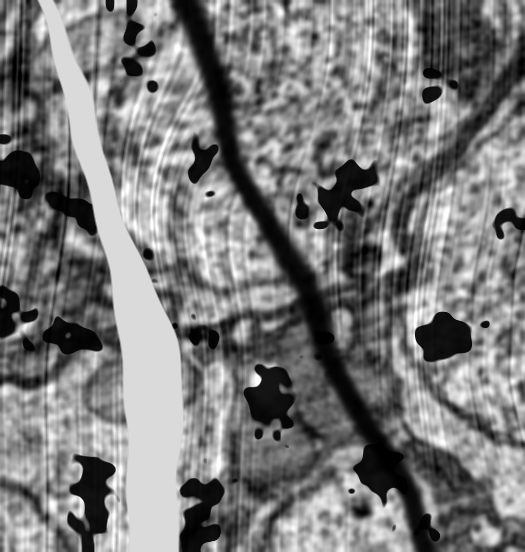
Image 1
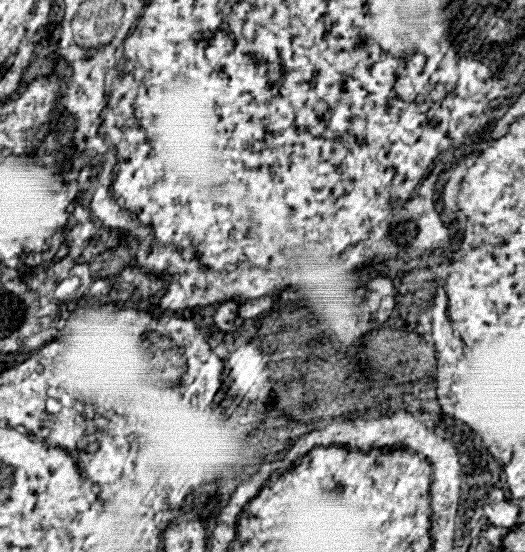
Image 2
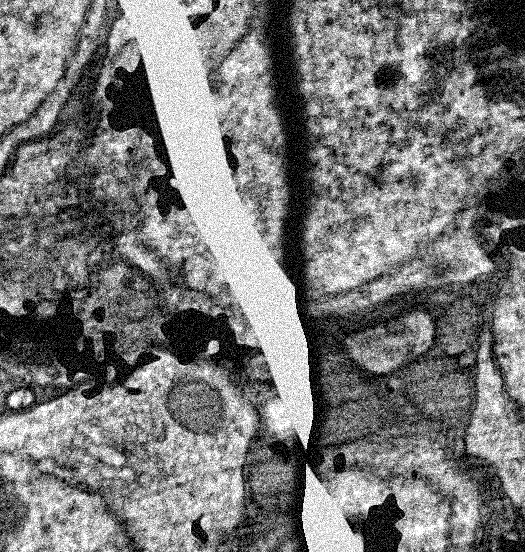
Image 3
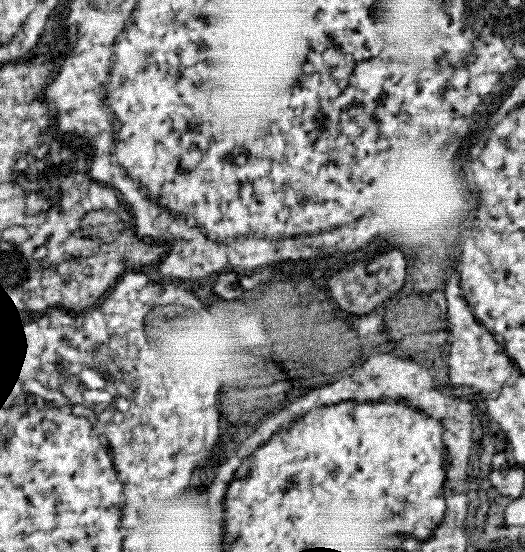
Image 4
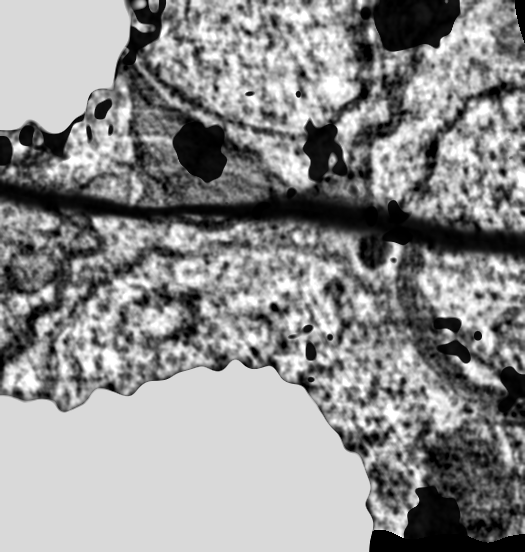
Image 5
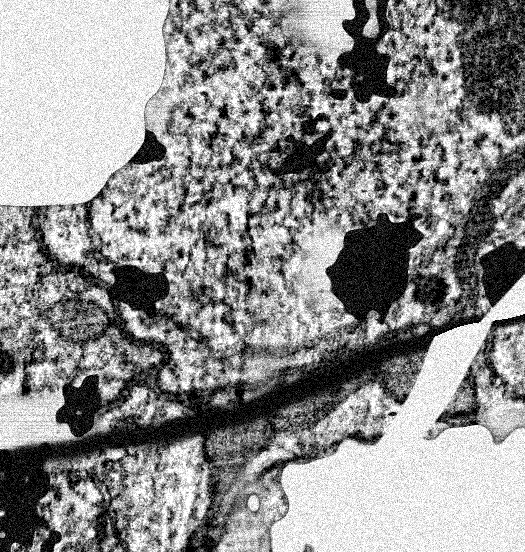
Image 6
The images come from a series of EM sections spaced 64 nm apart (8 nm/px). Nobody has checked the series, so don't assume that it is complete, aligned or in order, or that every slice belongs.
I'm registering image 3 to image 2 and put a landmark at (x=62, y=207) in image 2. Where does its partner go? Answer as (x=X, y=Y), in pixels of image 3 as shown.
(x=98, y=247)

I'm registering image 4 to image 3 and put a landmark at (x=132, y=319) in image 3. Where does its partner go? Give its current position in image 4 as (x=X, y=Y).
(x=105, y=241)

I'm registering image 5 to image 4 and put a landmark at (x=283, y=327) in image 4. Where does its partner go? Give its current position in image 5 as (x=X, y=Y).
(x=206, y=194)

